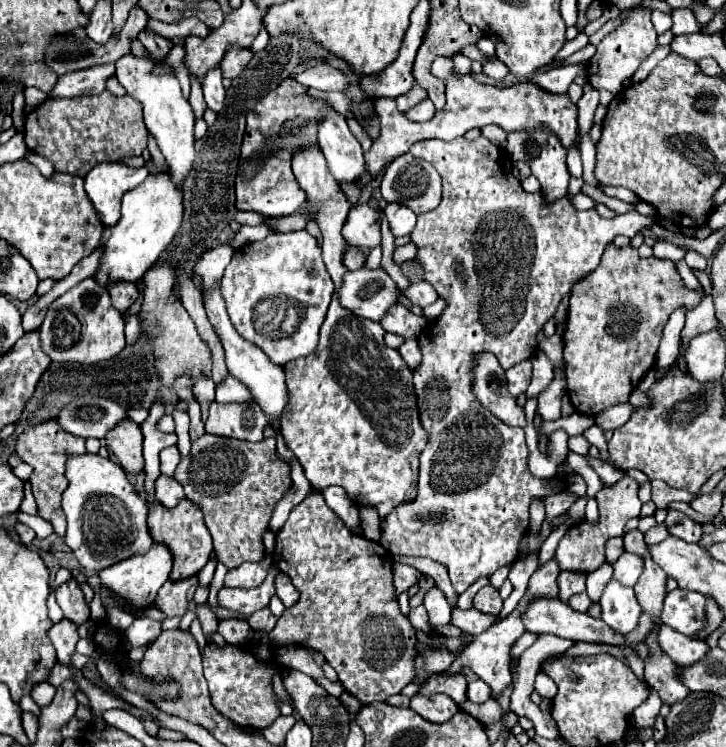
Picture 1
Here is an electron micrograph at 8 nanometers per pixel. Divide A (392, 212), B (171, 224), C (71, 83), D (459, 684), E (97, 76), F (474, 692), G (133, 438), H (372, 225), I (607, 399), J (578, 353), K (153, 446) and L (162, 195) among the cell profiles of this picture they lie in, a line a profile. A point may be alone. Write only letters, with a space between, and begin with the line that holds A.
A
B L
C E
D
F
G
H
I J
K

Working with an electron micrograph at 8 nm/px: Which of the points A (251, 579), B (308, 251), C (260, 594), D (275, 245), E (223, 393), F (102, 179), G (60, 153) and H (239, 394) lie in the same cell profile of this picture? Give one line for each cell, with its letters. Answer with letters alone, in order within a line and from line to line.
A
B D
C
E H
F
G

